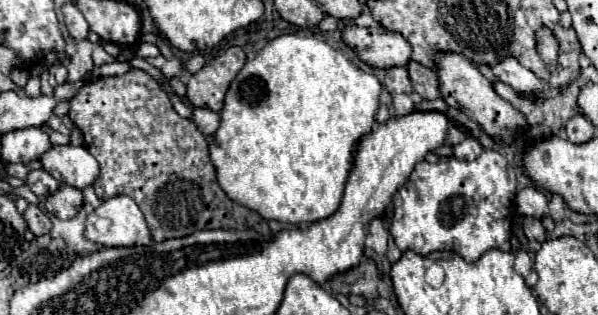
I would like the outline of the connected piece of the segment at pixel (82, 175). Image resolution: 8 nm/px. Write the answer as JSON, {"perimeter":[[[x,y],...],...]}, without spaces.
{"perimeter":[[[52,146],[38,160],[58,182],[80,190],[90,186],[98,176],[98,162],[84,146]]]}

